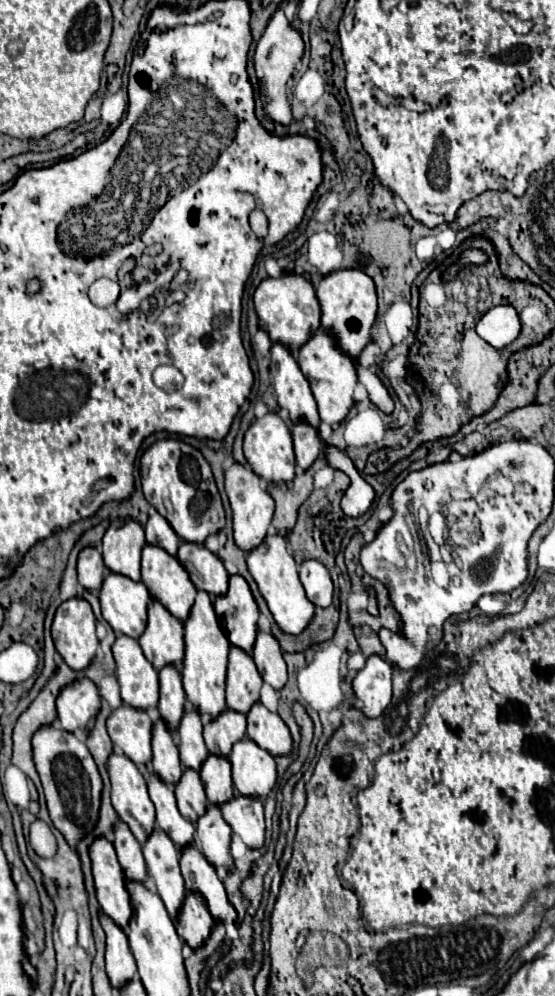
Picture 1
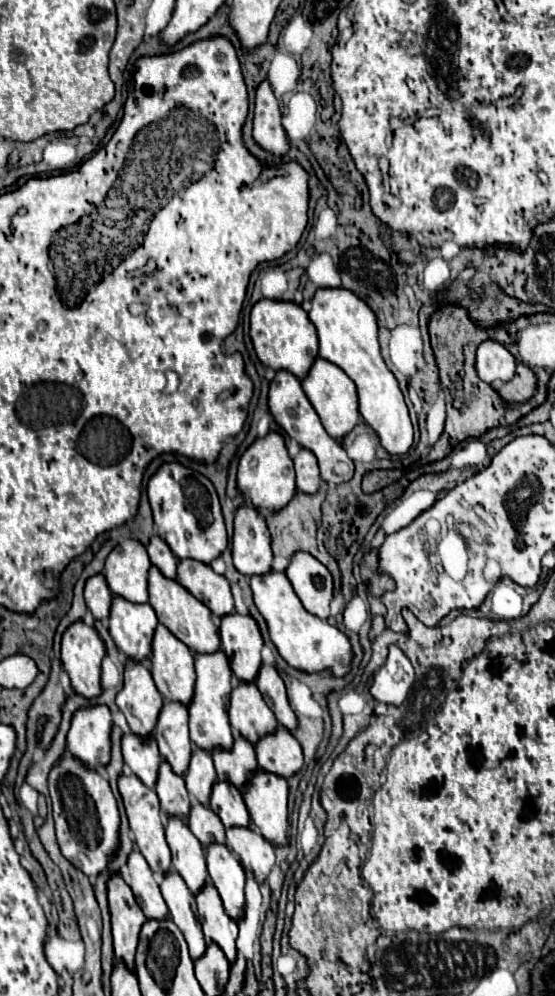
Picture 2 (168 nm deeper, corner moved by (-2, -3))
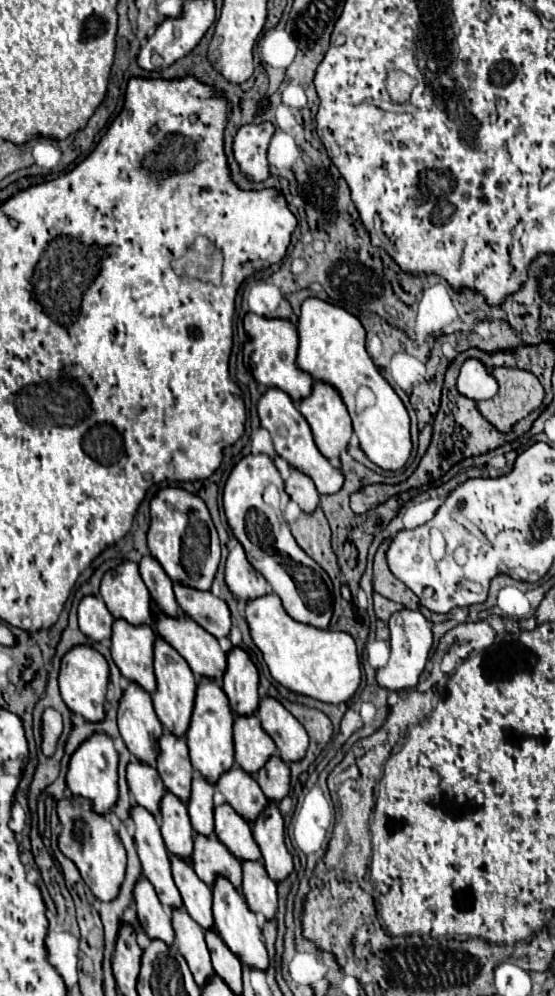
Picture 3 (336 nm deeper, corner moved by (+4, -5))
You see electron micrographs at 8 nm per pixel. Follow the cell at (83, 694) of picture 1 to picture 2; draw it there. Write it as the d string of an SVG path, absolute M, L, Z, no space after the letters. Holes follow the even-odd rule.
M106 705L80 709L74 713L68 733L68 751L90 769L110 763L112 715Z

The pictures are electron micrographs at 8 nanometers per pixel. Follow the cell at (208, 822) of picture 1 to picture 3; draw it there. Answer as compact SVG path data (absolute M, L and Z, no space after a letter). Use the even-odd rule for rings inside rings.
M218 875L214 879L212 895L214 895L214 927L220 933L220 937L224 939L224 943L240 957L240 961L244 961L250 967L256 967L256 969L264 971L268 967L268 953L266 953L266 947L260 939L258 917L248 907L244 895L224 875Z

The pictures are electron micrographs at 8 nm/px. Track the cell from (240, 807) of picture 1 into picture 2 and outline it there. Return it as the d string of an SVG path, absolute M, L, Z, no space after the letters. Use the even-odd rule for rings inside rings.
M232 827L226 831L230 849L238 855L240 863L248 867L256 879L258 885L264 883L264 879L270 875L270 871L276 867L276 855L274 847L252 827Z

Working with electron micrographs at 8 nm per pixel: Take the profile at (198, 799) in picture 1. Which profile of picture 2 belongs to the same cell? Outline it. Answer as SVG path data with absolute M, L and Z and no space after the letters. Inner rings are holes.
M194 803L188 815L188 827L200 845L206 849L210 843L226 843L226 833L222 821L208 807Z

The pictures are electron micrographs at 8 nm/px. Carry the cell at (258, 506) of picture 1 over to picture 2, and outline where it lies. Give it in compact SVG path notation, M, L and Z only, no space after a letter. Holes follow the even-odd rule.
M244 505L238 509L234 519L234 539L232 539L232 561L234 567L246 575L266 575L272 571L272 547L266 535L264 517Z

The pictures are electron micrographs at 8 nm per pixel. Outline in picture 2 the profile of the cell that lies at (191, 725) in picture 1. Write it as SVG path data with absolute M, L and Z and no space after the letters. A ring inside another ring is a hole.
M196 749L192 753L192 761L184 775L184 781L186 781L188 793L194 801L198 801L202 805L210 803L210 791L212 791L212 785L216 783L216 769L214 769L212 757L206 751Z

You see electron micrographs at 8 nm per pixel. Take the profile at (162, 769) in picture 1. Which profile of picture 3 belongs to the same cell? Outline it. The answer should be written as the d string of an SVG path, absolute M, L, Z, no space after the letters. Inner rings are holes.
M166 791L160 801L160 823L168 851L178 857L190 859L194 829L190 825L190 817L184 801L170 791Z

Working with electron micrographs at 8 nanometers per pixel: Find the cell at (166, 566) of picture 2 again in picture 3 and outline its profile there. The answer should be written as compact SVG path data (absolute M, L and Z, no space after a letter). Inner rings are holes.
M144 555L140 561L140 575L156 601L156 605L166 613L166 615L182 615L182 609L178 607L172 591L172 579L160 569L160 563L152 555Z

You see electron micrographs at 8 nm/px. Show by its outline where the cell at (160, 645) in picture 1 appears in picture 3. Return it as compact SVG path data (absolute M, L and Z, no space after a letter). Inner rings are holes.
M156 637L154 643L154 673L156 673L156 691L152 693L154 701L154 711L164 725L164 731L176 733L178 737L184 737L188 723L190 723L190 713L194 707L194 695L196 695L196 677L184 657L176 653L174 647L170 647L162 637Z

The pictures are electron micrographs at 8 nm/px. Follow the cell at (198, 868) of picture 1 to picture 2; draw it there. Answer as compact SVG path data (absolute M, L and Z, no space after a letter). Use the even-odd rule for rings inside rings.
M208 883L204 889L196 895L198 913L202 921L202 929L208 941L218 943L222 947L226 959L230 963L236 961L236 937L238 937L238 925L224 913L222 901L216 893L216 889Z

